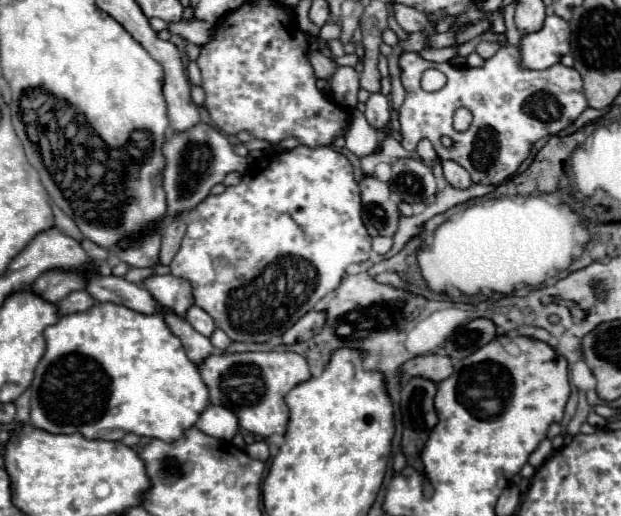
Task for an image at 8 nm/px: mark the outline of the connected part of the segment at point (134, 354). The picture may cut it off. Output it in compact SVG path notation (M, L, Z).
M99 303L93 309L89 309L87 313L63 315L55 325L45 329L45 341L47 341L47 351L39 361L37 371L35 371L35 379L31 383L31 393L33 393L31 395L31 423L43 431L49 431L49 433L81 433L89 439L107 439L107 441L121 441L127 433L135 433L141 437L157 437L163 441L175 441L189 427L193 427L193 423L197 421L197 417L203 413L203 409L209 403L209 391L207 391L207 385L203 383L203 379L197 371L197 365L193 361L189 361L181 341L169 331L161 313L139 315L131 309L115 305L115 303Z

